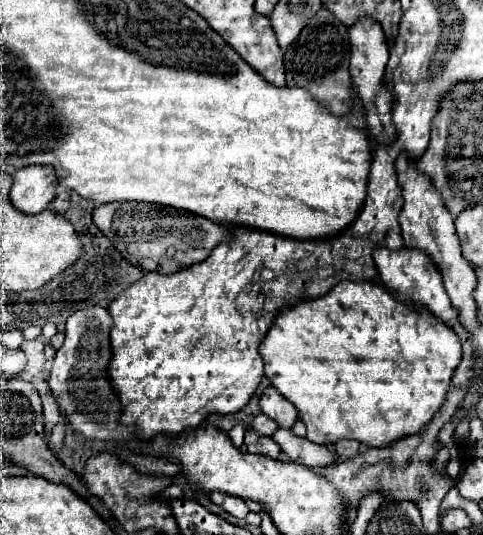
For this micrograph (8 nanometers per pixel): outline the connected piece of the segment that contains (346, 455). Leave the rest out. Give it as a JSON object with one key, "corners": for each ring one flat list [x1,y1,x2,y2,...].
{"corners":[[341,440,335,444,335,450,337,450,337,454,341,454,341,460,349,460,359,454,359,446,361,446,361,442,357,442,357,440]]}

